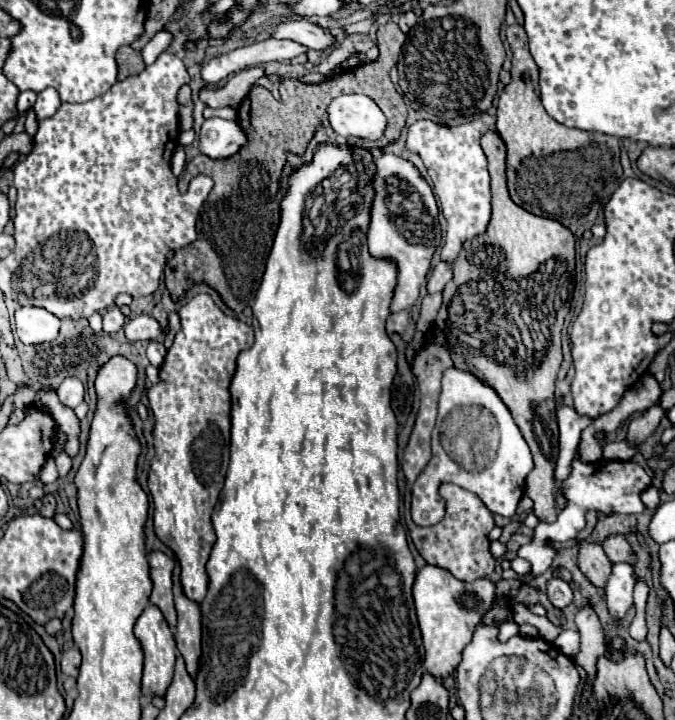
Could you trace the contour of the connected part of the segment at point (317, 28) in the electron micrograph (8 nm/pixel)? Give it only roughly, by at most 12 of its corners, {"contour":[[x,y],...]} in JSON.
{"contour":[[307,19],[281,23],[273,37],[321,51],[337,41]]}

